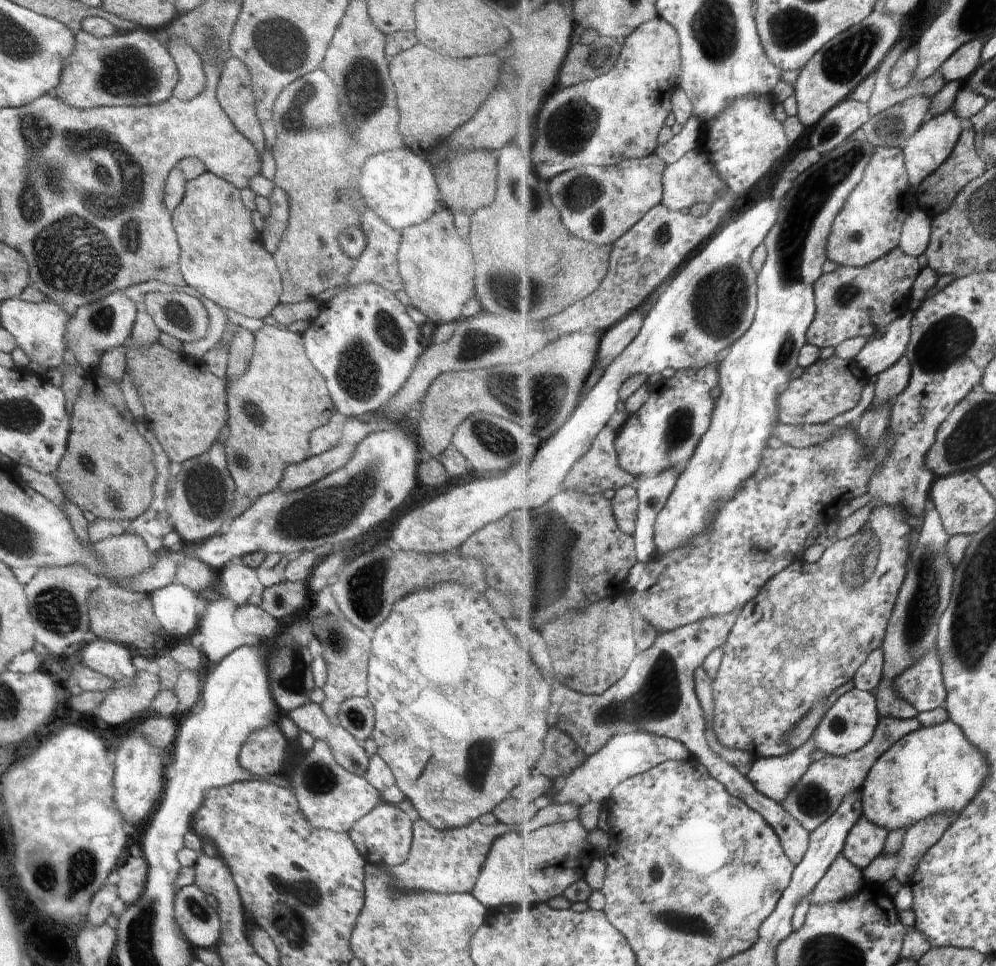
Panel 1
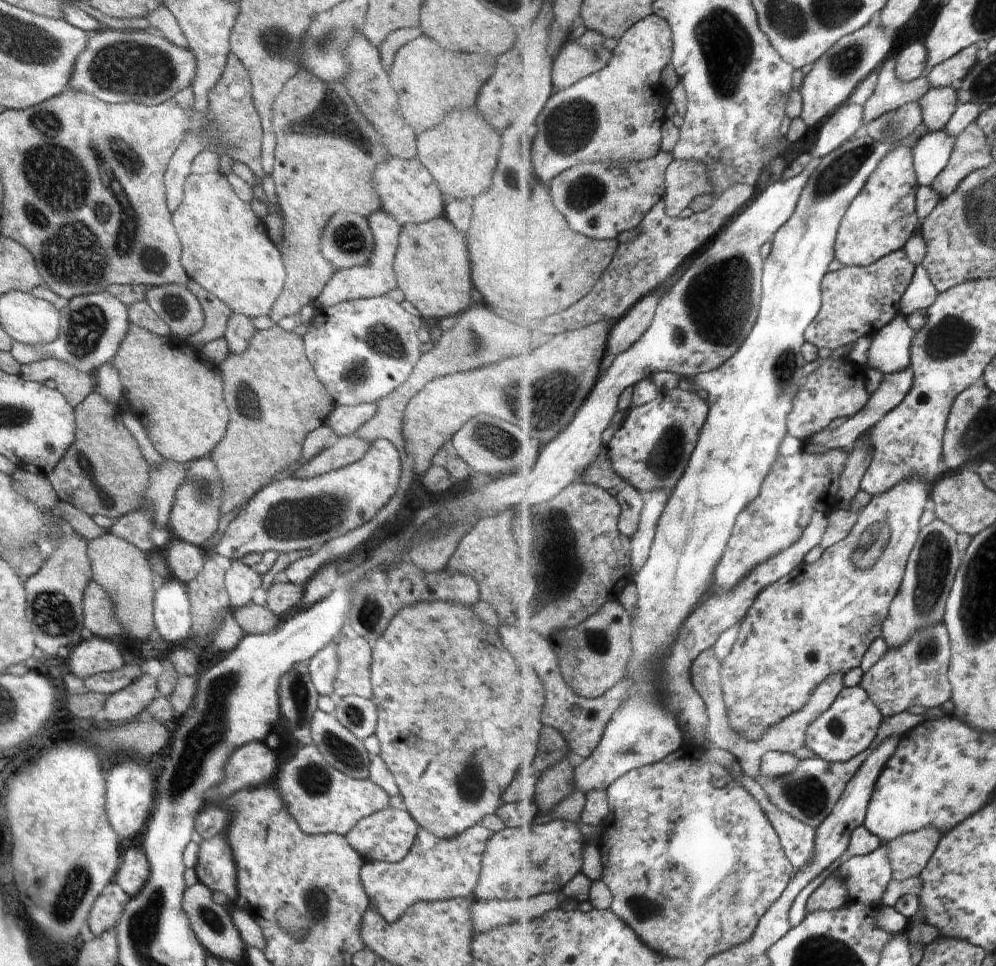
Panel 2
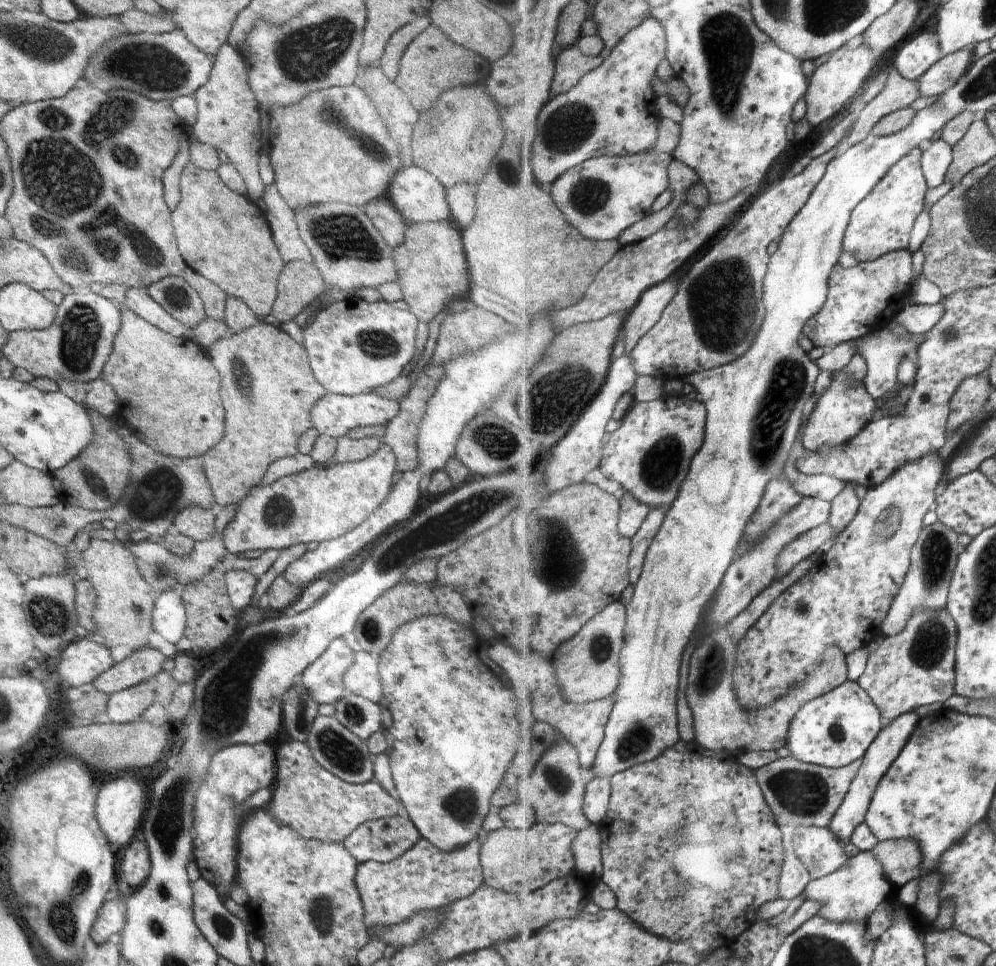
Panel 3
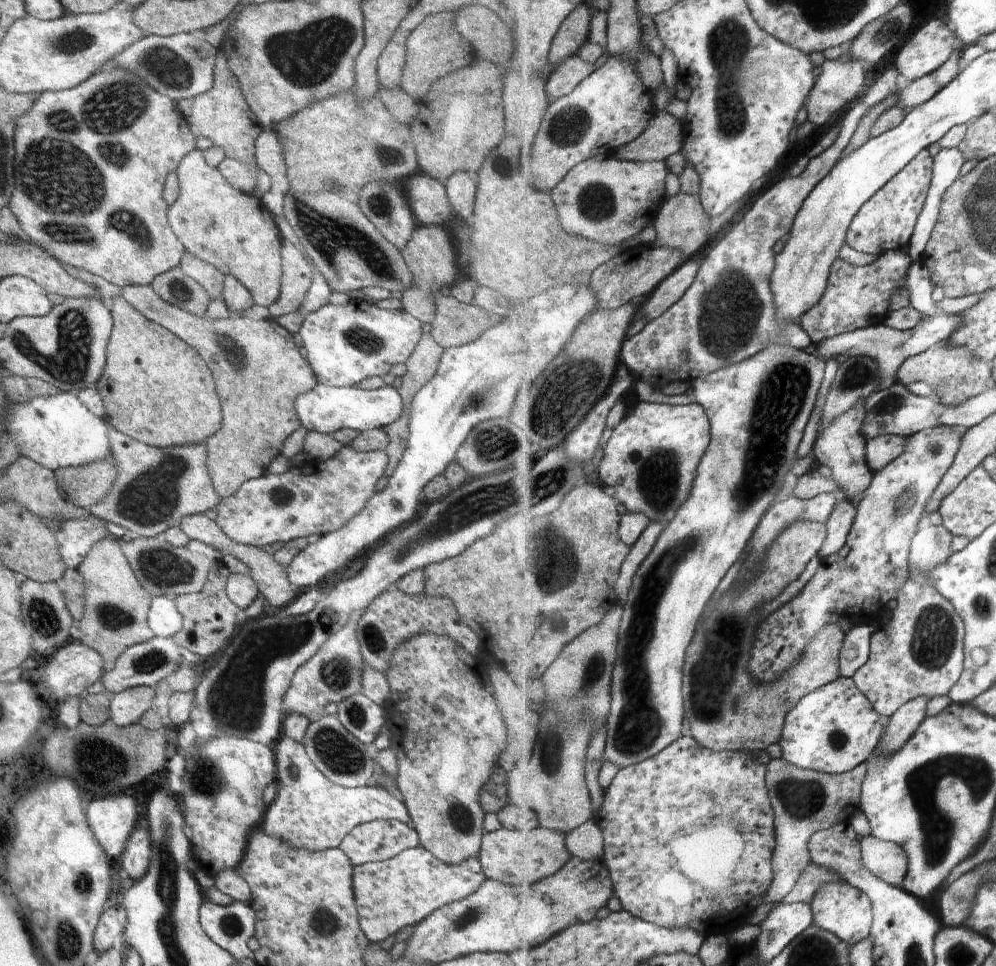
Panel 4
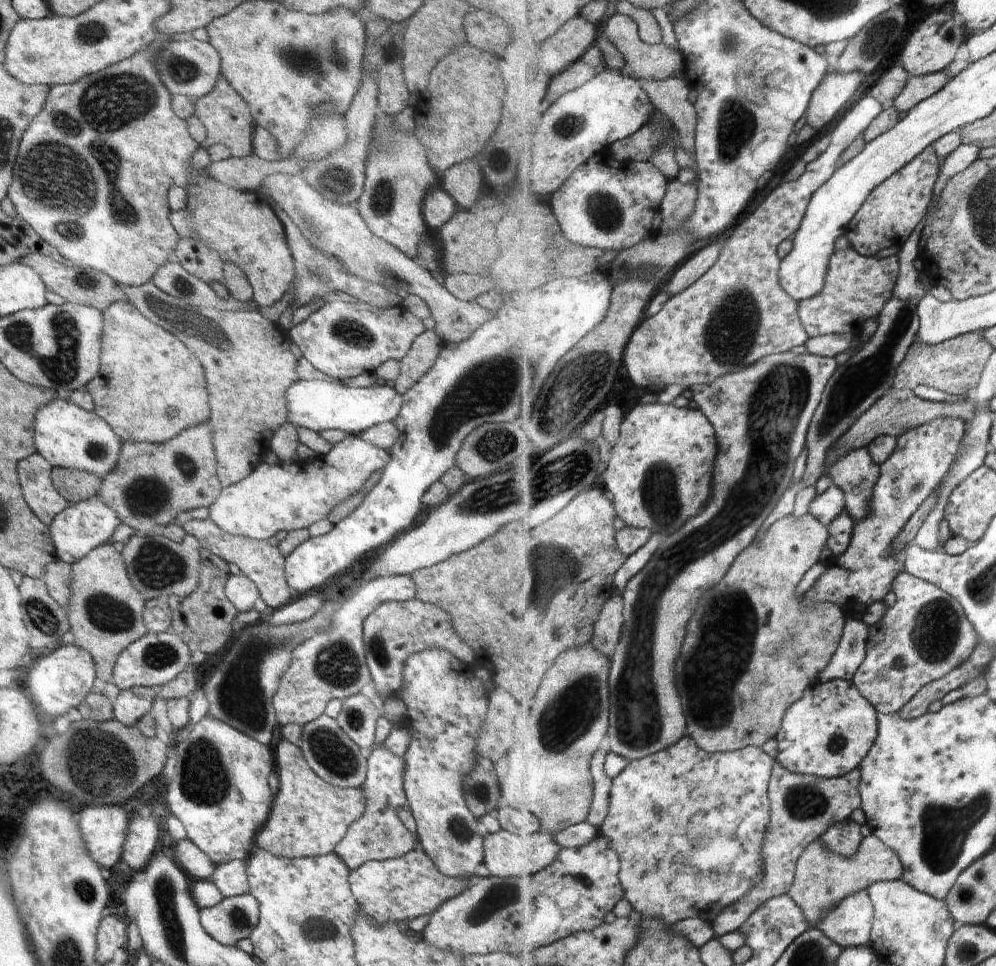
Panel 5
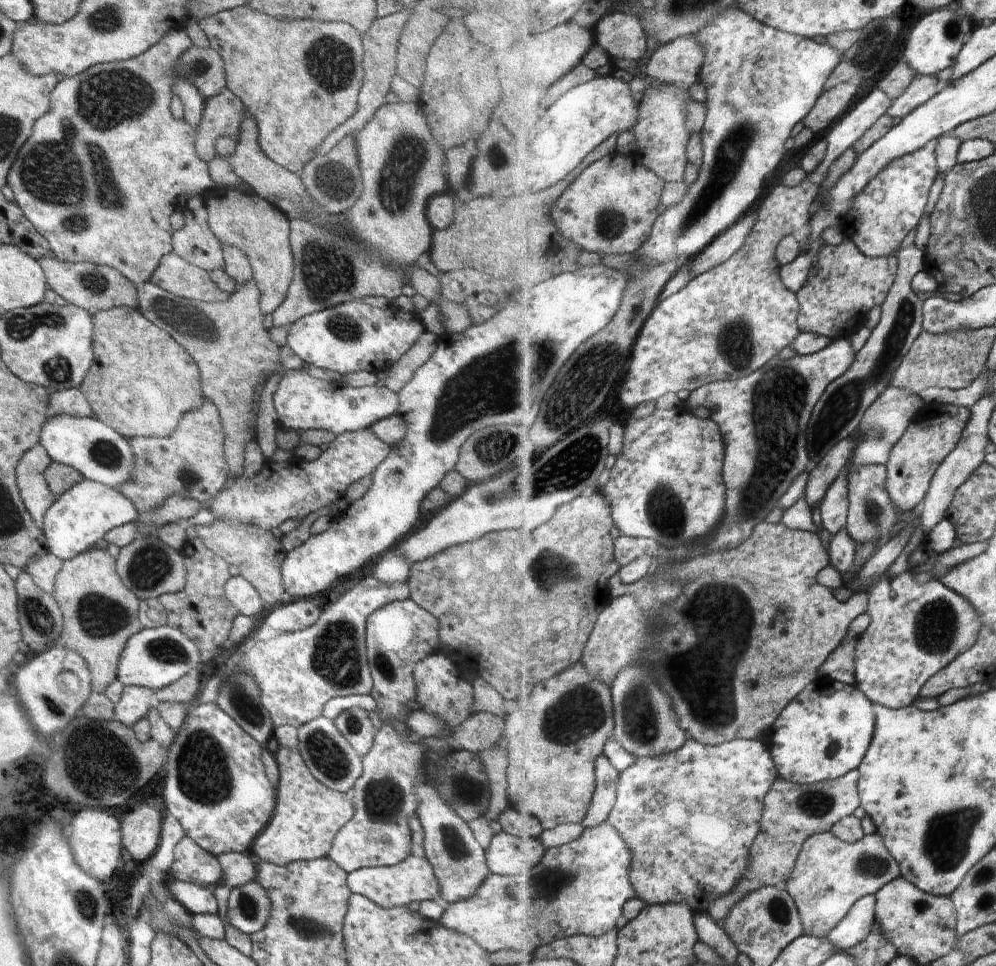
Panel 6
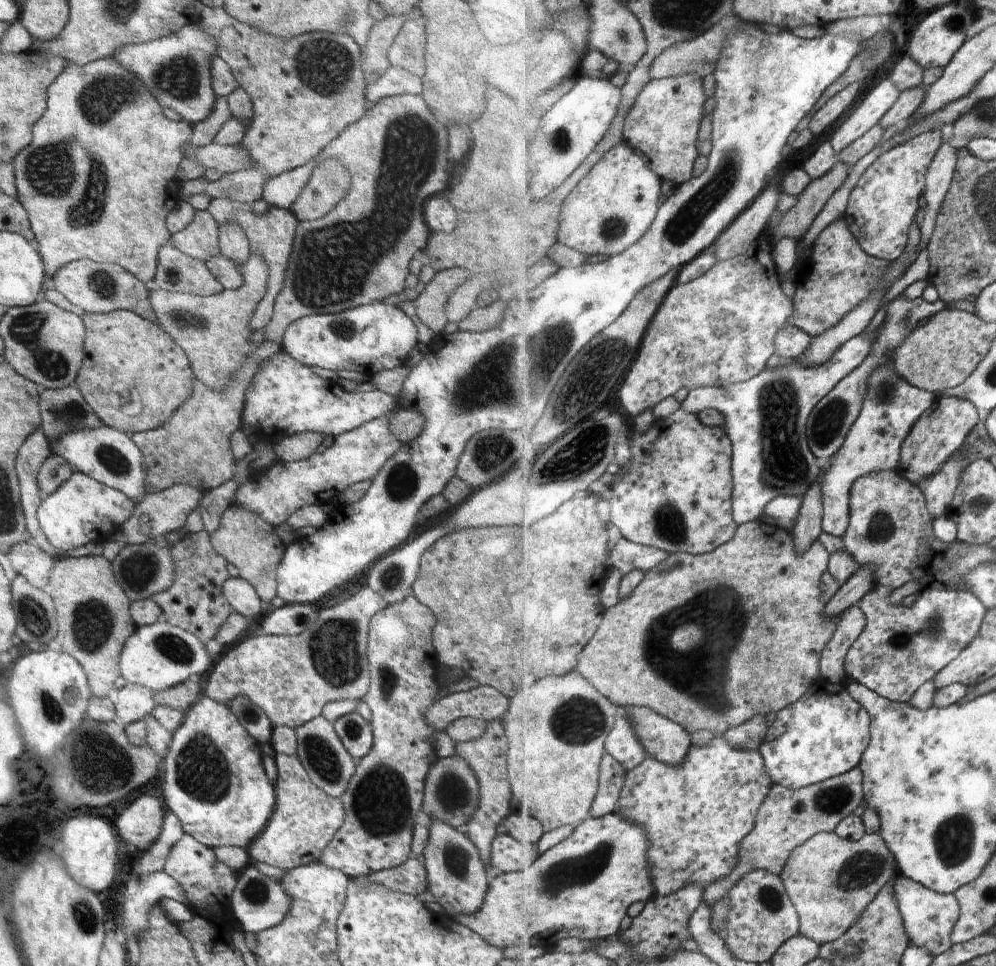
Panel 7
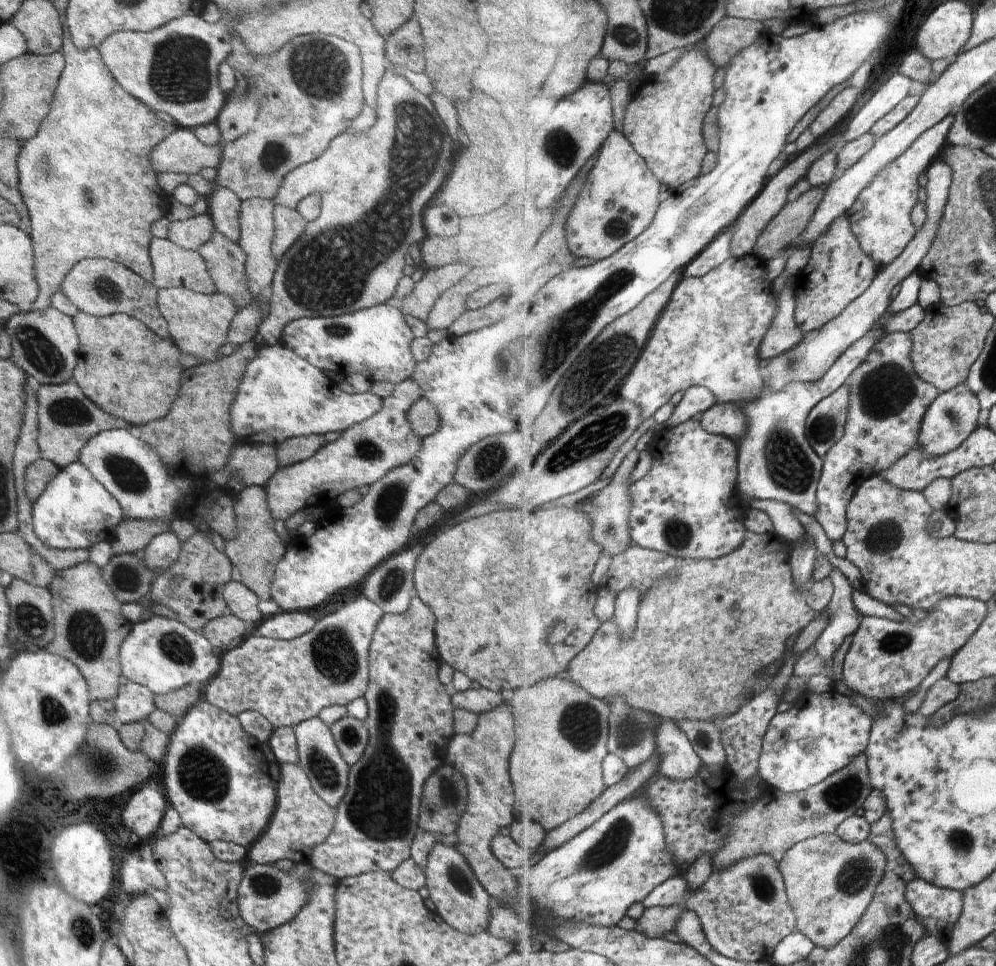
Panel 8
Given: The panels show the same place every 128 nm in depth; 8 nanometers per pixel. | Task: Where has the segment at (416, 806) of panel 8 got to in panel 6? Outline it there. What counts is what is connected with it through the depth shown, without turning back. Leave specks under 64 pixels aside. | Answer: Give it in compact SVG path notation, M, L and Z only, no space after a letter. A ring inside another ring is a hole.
M403 598L401 601L392 602L375 610L366 621L365 645L369 671L373 678L373 687L369 695L376 701L377 713L384 724L377 730L370 752L362 757L362 776L358 778L350 793L354 804L354 816L336 834L332 848L328 852L327 857L346 871L346 874L364 867L392 866L411 855L413 842L408 818L414 815L418 808L418 802L414 798L414 782L418 778L418 770L422 768L425 746L415 742L404 742L398 731L390 725L390 720L399 719L400 716L409 713L408 702L416 698L414 666L442 648L438 629L438 619L410 598Z

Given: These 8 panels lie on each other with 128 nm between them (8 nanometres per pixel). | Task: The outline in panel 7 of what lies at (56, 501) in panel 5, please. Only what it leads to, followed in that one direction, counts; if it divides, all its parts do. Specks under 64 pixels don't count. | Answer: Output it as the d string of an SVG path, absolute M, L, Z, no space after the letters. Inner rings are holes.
M38 428L38 430L34 431L34 434L30 434L30 436L26 438L24 444L22 444L20 450L18 450L18 454L15 460L15 469L17 472L17 478L19 480L20 504L24 513L24 518L26 520L26 528L32 538L29 543L38 546L38 548L44 550L46 554L50 554L54 559L62 557L74 558L75 556L88 557L101 555L102 552L104 552L104 546L102 543L98 542L89 542L88 544L85 544L80 548L76 548L75 551L66 554L58 554L58 552L56 552L56 550L52 548L52 545L46 538L46 535L42 532L42 529L40 528L39 522L37 520L38 507L40 506L40 504L42 504L41 491L40 488L38 488L37 482L37 472L38 470L40 470L40 466L42 466L42 463L50 455L51 450L49 447L49 441L47 440L43 430L41 428Z

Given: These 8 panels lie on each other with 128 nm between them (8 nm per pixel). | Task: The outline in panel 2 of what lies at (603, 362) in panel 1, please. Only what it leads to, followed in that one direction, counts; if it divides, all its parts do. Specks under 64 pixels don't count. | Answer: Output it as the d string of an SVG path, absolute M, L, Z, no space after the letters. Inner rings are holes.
M650 294L634 306L624 318L614 323L609 342L610 354L618 356L630 350L648 332L662 298L663 295Z

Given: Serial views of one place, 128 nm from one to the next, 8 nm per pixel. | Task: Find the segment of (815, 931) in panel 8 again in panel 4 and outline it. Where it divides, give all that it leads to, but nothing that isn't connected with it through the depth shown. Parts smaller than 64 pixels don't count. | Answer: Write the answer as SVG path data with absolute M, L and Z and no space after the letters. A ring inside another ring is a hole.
M871 835L862 840L862 852L865 864L874 875L892 885L904 884L909 876L909 856L904 847ZM812 862L798 882L793 893L784 901L786 903L798 903L804 905L812 905L817 895L821 893L821 889L829 883L835 882L838 874L826 866L821 866L816 862Z

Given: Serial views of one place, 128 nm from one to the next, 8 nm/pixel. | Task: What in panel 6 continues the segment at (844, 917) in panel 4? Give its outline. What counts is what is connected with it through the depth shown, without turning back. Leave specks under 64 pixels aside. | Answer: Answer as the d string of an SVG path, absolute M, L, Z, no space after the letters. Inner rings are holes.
M868 895L857 902L828 937L840 950L854 948L868 940L877 919L877 895Z

